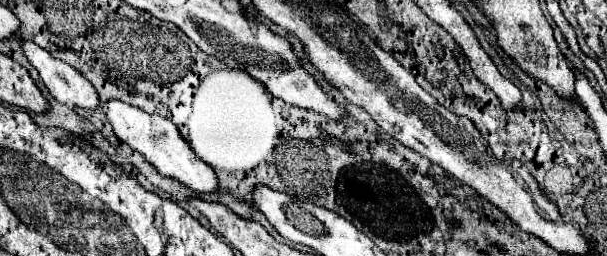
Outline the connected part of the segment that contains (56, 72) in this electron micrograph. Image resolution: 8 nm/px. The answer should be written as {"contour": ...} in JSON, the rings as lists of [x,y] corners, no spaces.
{"contour":[[[19,39],[19,43],[29,63],[39,71],[39,77],[45,83],[47,91],[59,103],[87,107],[87,109],[95,109],[99,105],[95,89],[77,69],[59,59],[53,59],[43,47],[27,39]]]}

